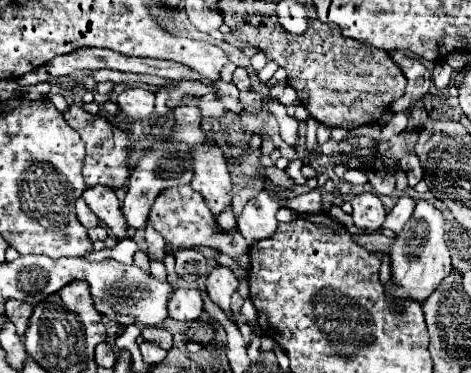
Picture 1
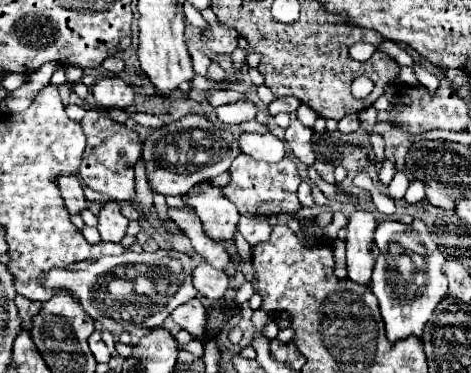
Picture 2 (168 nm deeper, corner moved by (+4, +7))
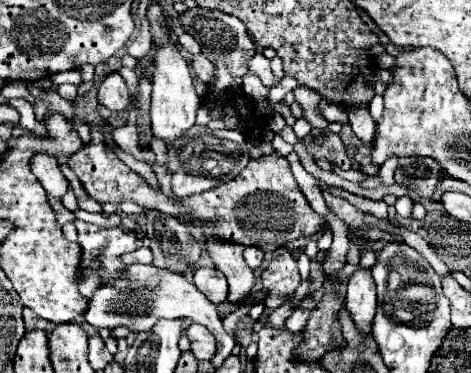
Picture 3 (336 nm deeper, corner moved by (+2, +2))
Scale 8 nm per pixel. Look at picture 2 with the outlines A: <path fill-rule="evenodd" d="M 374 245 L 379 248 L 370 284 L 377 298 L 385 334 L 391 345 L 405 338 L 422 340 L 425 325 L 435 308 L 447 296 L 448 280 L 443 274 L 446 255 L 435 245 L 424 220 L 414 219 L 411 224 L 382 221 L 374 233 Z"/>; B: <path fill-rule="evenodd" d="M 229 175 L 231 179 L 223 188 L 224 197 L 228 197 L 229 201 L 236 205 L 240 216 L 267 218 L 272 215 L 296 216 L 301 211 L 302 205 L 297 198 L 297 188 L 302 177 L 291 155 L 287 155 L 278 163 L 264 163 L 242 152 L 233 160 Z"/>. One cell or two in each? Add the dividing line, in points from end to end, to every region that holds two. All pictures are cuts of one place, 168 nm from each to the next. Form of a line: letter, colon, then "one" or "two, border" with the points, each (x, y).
A: one
B: one

